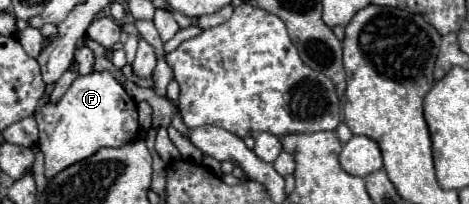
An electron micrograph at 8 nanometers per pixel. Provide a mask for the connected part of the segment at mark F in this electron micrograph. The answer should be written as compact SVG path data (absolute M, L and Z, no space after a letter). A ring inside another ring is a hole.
M107 71L79 75L57 103L45 103L35 111L39 149L45 155L45 177L55 177L69 165L83 161L101 147L123 147L139 133L137 105L121 83Z

